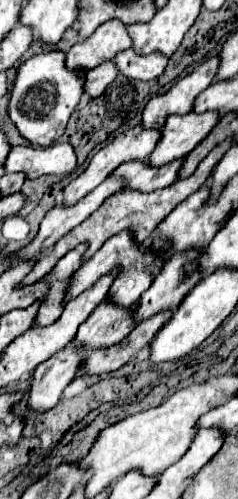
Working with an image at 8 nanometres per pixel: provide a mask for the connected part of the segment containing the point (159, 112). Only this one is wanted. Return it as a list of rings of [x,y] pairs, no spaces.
[[[218,56],[206,58],[196,70],[180,78],[166,94],[150,98],[142,114],[142,126],[148,130],[160,130],[170,114],[188,114],[192,110],[194,98],[212,84],[218,70],[218,62]]]

